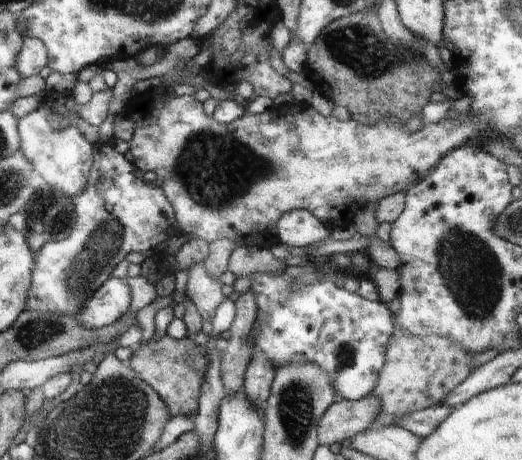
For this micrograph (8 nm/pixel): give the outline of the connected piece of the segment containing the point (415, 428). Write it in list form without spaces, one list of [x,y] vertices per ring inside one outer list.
[[[443,405],[423,408],[423,410],[415,410],[411,412],[411,414],[405,414],[405,416],[395,424],[395,427],[405,428],[405,430],[409,430],[421,439],[427,438],[427,436],[435,430],[435,426],[451,414],[451,410],[453,410],[453,408]]]

